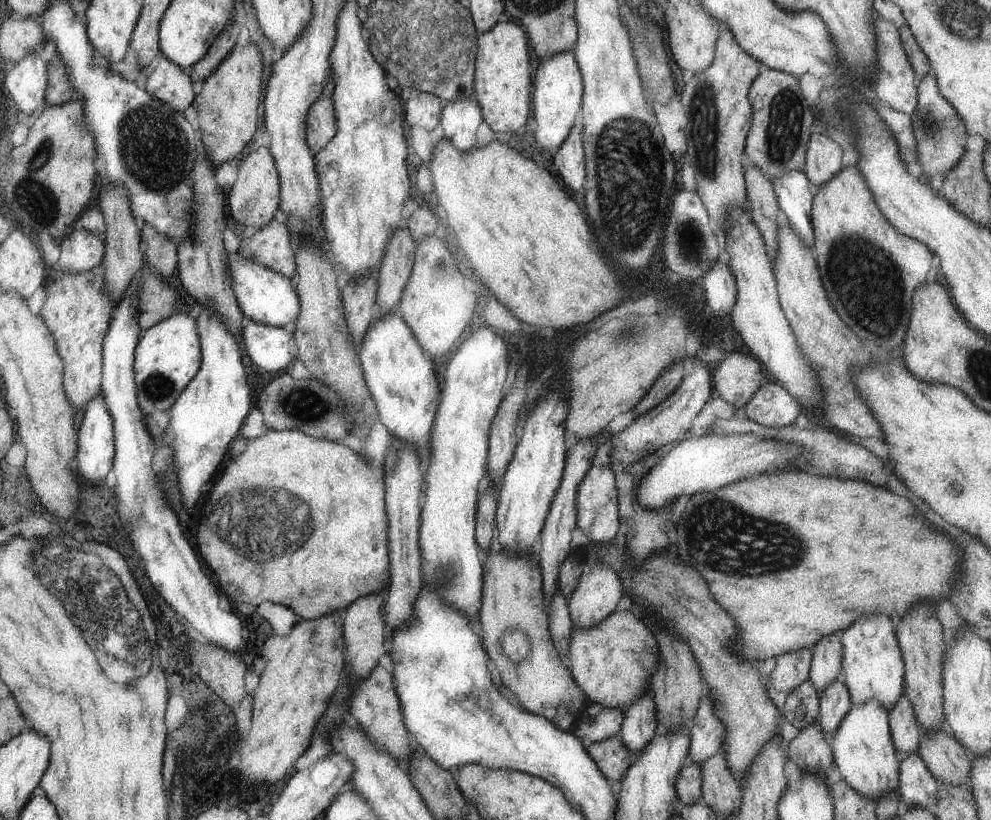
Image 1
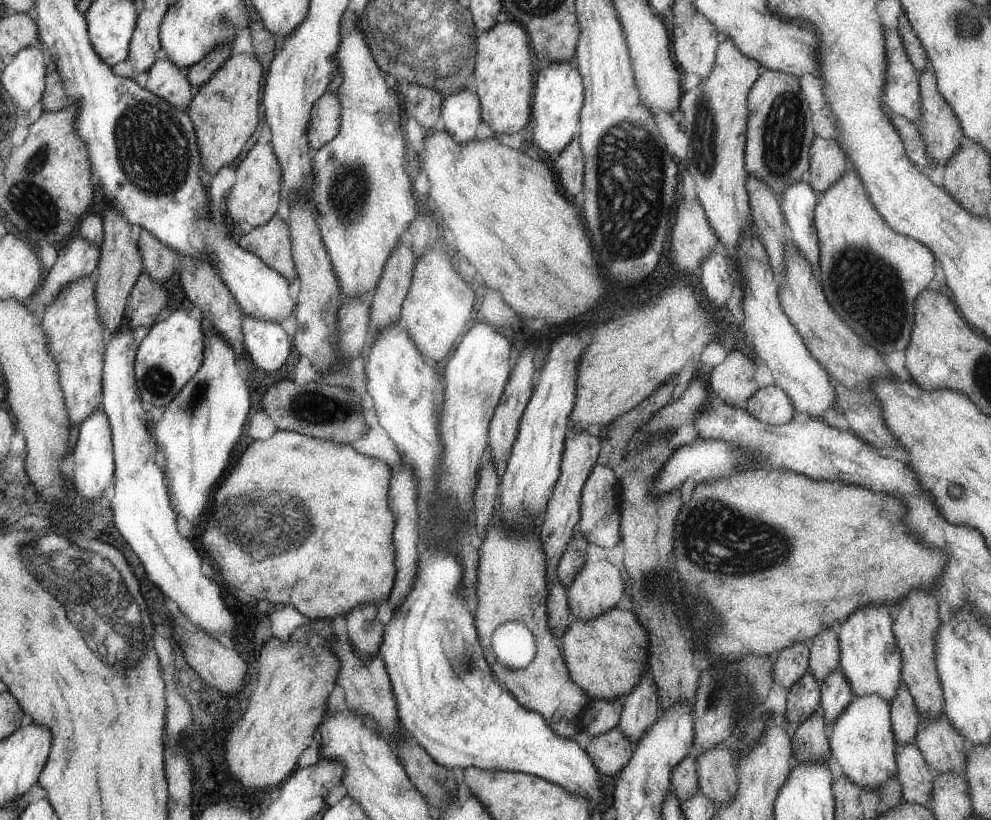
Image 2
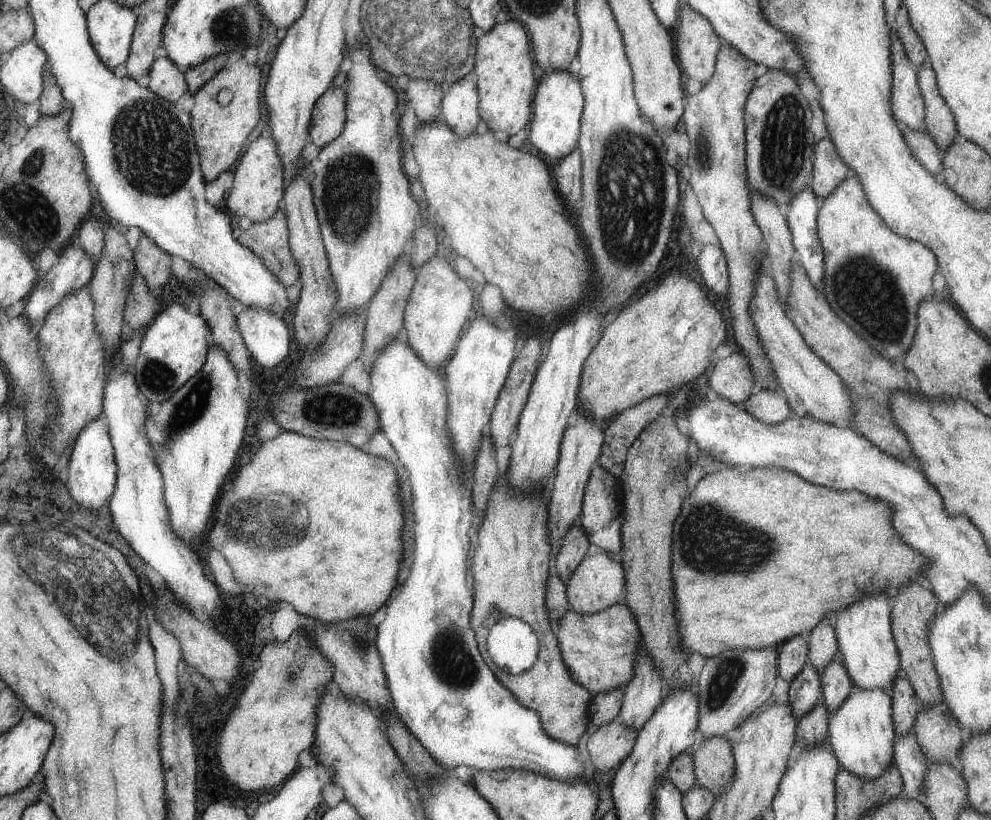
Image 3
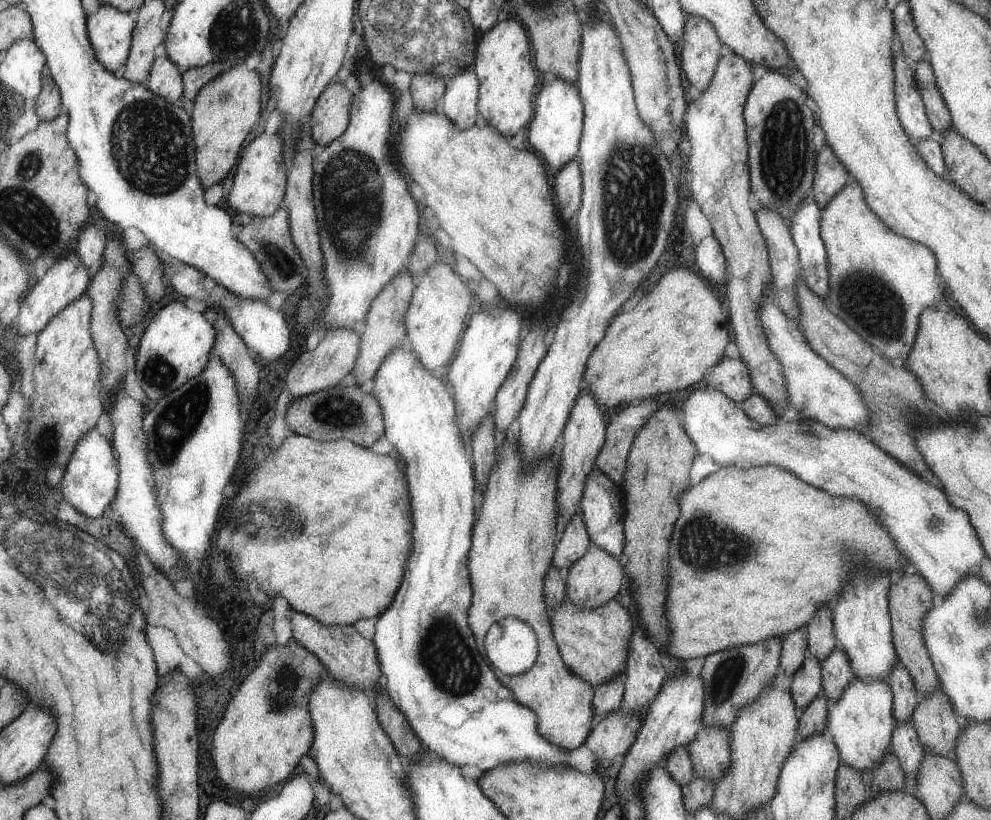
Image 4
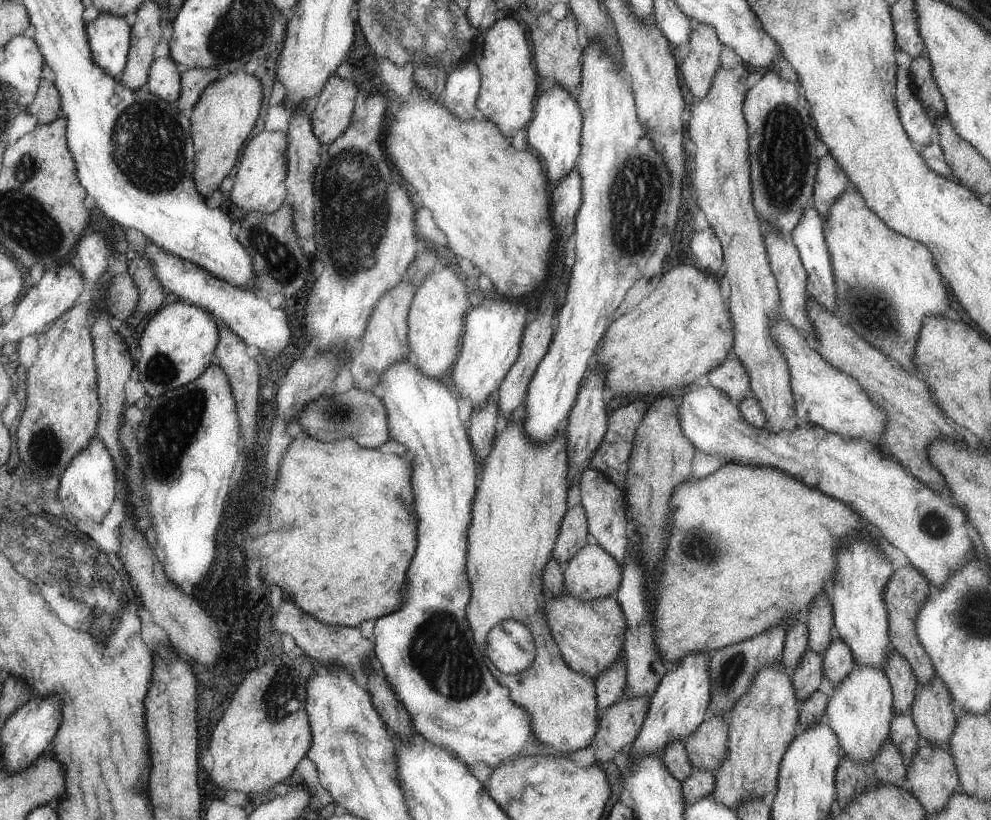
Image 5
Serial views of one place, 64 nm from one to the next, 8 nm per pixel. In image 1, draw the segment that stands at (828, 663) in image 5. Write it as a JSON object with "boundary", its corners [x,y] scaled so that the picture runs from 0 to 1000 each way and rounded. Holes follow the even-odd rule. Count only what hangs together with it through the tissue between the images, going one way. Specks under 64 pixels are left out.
{"boundary":[[[847,827],[840,832],[828,851],[828,874],[826,876],[827,890],[834,895],[835,901],[844,895],[850,878],[860,863],[860,852],[853,832]]]}

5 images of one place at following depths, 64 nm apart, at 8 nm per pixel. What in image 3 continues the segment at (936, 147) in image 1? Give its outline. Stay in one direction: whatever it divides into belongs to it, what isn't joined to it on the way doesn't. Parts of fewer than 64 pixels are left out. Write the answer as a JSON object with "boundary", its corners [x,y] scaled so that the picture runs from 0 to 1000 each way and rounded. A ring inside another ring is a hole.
{"boundary":[[[936,77],[927,82],[929,116],[933,123],[932,161],[942,170],[950,187],[955,185],[968,165],[963,140],[945,105],[945,87]]]}

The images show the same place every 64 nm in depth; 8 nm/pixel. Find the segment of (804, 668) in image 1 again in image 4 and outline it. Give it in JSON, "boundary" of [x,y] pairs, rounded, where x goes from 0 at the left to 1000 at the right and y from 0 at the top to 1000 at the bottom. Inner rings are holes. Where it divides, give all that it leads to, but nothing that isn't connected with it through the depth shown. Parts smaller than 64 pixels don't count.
{"boundary":[[[812,766],[792,776],[789,779],[787,818],[795,826],[801,824],[812,810],[815,793],[815,770]]]}

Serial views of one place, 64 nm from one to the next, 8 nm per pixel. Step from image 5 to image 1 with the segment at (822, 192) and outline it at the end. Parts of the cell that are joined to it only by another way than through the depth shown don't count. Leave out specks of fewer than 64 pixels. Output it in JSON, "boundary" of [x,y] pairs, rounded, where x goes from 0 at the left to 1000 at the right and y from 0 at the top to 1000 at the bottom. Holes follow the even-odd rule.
{"boundary":[[[821,162],[813,180],[811,210],[819,224],[829,227],[850,207],[850,180],[831,162]]]}

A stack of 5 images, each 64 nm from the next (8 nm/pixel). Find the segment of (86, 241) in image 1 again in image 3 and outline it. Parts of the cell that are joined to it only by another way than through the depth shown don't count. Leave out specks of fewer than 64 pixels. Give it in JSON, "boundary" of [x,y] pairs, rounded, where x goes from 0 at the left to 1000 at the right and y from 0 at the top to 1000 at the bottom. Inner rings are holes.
{"boundary":[[[75,295],[67,300],[67,305],[60,311],[59,321],[51,326],[46,337],[38,344],[38,349],[34,349],[33,356],[30,357],[29,367],[26,368],[24,378],[28,395],[34,398],[36,393],[42,393],[48,385],[48,380],[54,378],[69,359],[75,359],[81,351],[85,351],[85,346],[89,346],[94,338],[97,321],[98,318],[93,317],[81,298]]]}

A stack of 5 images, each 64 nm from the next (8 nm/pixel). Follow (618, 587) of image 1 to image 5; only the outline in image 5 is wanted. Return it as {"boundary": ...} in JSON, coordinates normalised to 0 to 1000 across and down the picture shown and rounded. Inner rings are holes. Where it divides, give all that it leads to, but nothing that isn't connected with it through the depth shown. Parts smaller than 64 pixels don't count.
{"boundary":[[[591,663],[571,690],[569,723],[587,734],[616,729],[625,718],[628,695],[619,677],[609,673],[604,663]]]}

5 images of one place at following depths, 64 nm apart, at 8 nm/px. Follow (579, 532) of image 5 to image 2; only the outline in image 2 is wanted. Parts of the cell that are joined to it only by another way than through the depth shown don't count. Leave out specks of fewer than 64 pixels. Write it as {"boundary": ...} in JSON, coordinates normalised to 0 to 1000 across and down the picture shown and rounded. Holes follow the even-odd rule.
{"boundary":[[[578,654],[578,660],[571,666],[571,673],[567,676],[567,683],[563,685],[561,693],[561,705],[565,712],[573,720],[579,712],[581,700],[589,693],[593,685],[593,670],[595,662],[587,654]]]}

